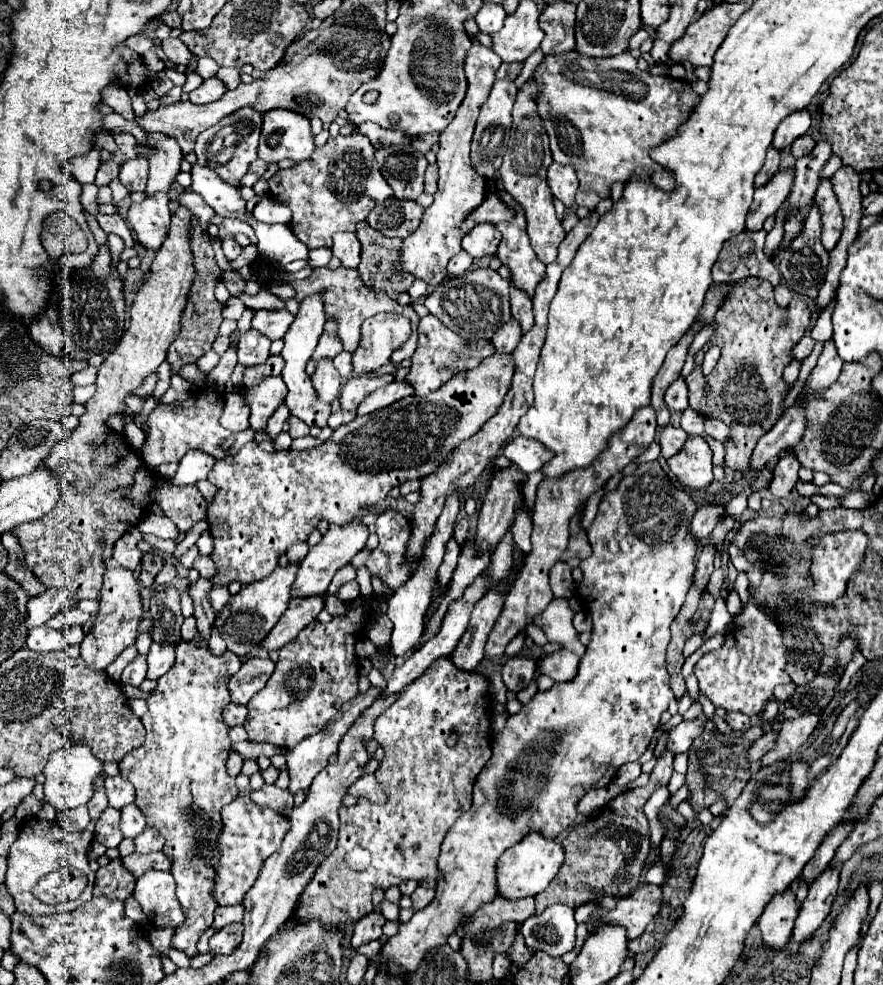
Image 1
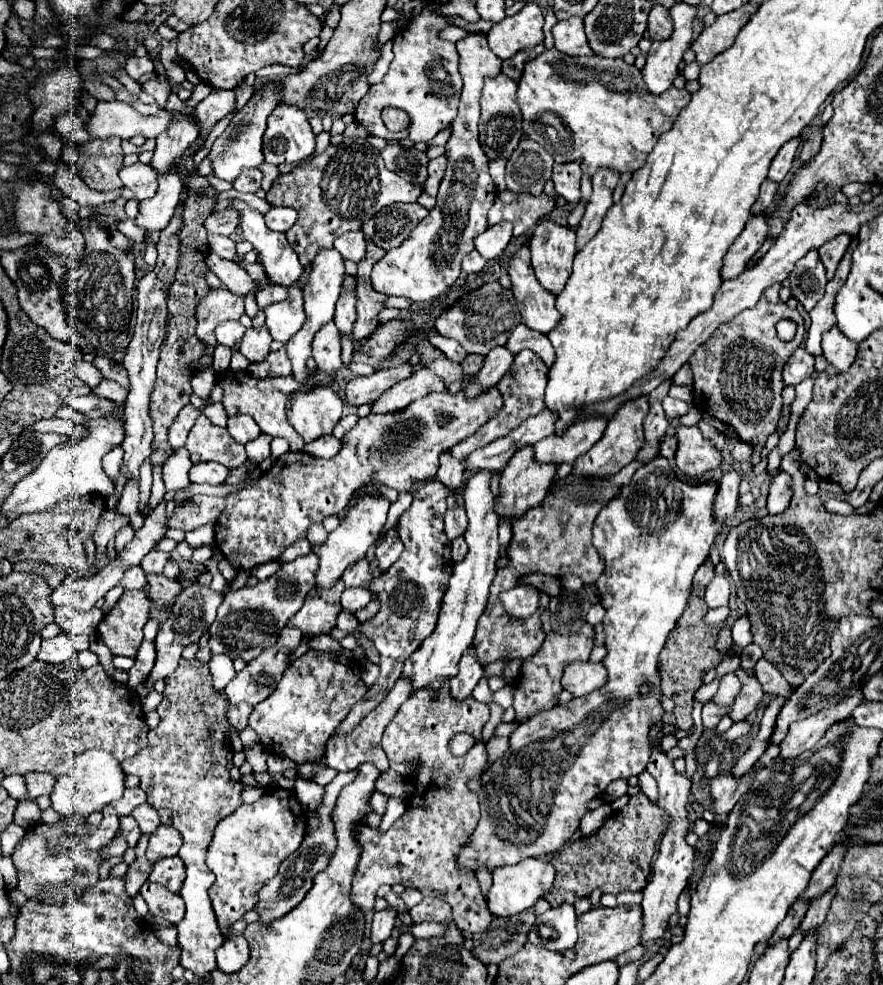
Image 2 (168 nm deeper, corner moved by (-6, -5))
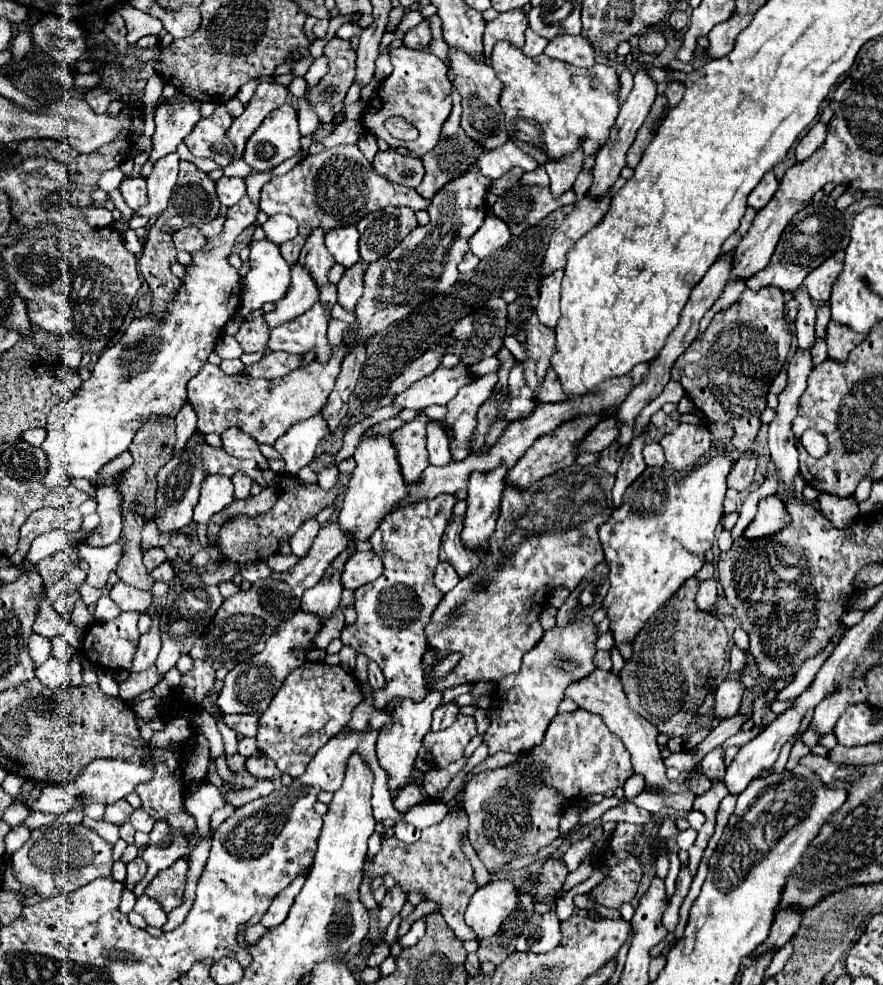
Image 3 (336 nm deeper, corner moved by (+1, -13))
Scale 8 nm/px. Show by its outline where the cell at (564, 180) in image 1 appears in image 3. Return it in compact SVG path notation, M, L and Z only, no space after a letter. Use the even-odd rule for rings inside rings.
M574 151L572 155L564 155L564 159L552 159L552 163L544 163L546 173L550 177L552 195L560 197L574 185L578 173L582 171L582 163L584 151Z

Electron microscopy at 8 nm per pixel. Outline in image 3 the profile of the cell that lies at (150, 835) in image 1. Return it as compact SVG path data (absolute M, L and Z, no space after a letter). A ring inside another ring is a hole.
M156 821L154 831L150 833L150 843L142 853L142 859L148 863L148 871L144 879L134 887L134 895L140 897L146 885L162 871L168 869L174 861L188 855L188 841L184 839L184 831L168 827L164 821Z

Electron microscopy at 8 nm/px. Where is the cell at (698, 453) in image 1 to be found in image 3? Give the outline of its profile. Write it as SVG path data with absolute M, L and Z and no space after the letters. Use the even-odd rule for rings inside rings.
M676 425L670 433L666 433L660 441L666 461L682 471L698 463L700 457L710 449L710 431L706 425Z

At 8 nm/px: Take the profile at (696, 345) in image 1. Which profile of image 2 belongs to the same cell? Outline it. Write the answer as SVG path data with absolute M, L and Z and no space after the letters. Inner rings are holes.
M687 363L687 367L681 367L681 369L673 375L673 383L677 383L677 385L691 385L691 383L693 383L693 375L691 375L689 363Z

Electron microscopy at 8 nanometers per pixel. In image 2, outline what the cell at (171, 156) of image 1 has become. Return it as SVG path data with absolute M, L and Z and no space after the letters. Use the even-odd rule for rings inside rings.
M171 93L167 99L165 109L173 111L173 123L169 125L167 131L163 131L157 137L157 147L155 147L155 155L151 161L151 167L159 173L159 175L169 175L173 171L175 161L183 155L183 151L197 139L199 135L199 127L195 125L195 121L189 117L193 113L193 109L185 107L183 101L177 97L177 93Z

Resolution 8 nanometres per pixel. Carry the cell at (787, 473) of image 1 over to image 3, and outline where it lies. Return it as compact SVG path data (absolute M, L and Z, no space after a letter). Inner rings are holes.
M770 495L760 499L758 513L754 521L746 527L744 537L746 539L764 539L768 535L774 535L776 531L782 531L782 527L788 527L790 515L786 511L784 501L778 495Z

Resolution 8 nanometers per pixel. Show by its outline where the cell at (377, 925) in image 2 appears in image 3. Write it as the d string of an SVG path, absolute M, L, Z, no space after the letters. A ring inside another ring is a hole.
M394 885L392 889L388 889L388 893L384 897L384 903L380 907L380 915L378 915L382 931L388 927L390 919L402 911L404 903L406 903L406 893L400 891L400 885Z

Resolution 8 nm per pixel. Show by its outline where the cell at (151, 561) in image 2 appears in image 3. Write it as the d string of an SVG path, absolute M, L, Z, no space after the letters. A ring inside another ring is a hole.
M154 547L154 549L148 549L146 553L144 553L144 565L146 565L146 569L148 571L152 571L152 569L156 569L160 563L164 563L166 561L166 553L162 551L162 547Z

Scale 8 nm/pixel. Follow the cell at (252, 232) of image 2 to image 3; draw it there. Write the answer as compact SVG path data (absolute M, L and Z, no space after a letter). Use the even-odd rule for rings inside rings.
M264 239L264 241L252 241L250 243L250 271L242 279L242 291L240 291L240 311L238 315L246 317L252 311L262 309L264 303L276 303L286 295L290 287L290 265L284 261L284 257L278 251L278 245Z

